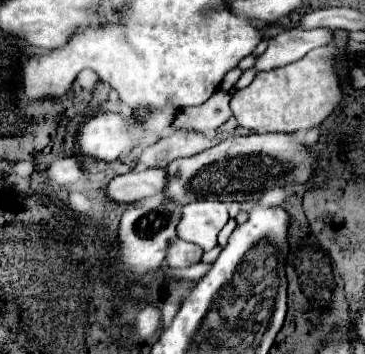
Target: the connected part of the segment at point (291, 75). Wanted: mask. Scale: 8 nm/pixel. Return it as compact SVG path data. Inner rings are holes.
M325 45L309 51L301 61L261 71L253 83L233 93L231 109L237 123L257 133L293 133L321 125L341 103L341 81L335 73L335 45Z

